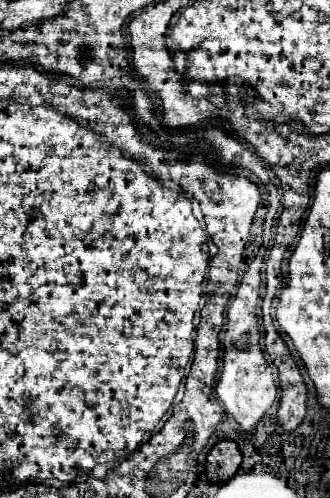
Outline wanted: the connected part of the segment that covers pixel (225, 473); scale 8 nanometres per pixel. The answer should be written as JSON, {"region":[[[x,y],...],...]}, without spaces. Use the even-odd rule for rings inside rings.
{"region":[[[232,439],[218,441],[206,459],[206,477],[216,481],[228,481],[240,467],[242,453],[238,449],[238,443]]]}

